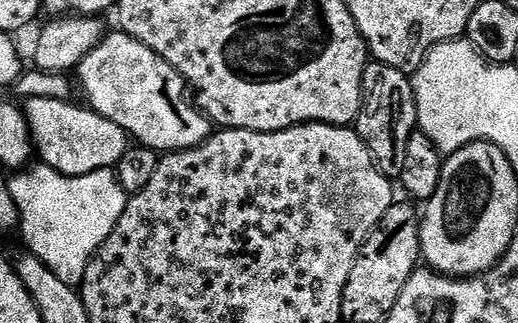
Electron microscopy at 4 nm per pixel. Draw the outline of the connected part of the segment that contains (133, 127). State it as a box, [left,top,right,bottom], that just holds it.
[76,31,212,151]

